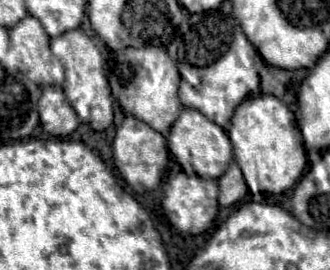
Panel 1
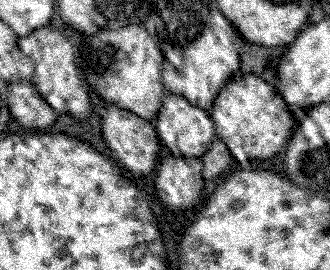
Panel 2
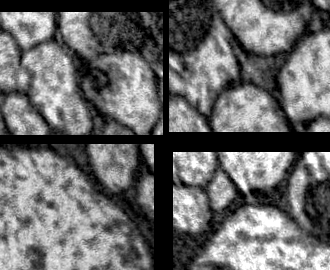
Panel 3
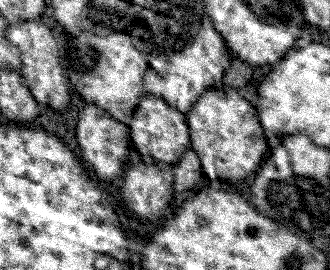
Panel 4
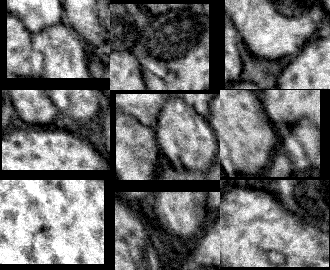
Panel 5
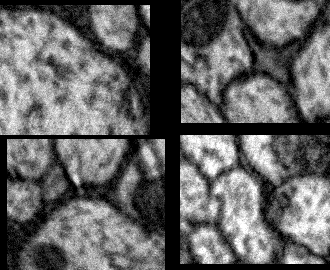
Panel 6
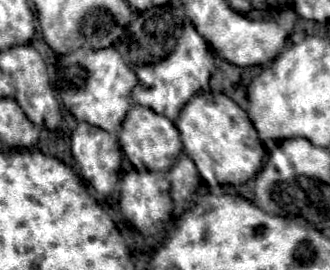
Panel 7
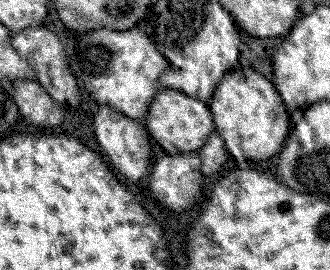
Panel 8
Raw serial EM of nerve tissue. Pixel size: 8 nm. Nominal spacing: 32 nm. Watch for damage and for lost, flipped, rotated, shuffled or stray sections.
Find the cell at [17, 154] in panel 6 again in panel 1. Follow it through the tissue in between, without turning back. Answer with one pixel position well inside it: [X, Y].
[199, 144]

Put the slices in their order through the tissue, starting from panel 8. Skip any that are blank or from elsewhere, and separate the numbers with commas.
8, 7, 4, 2, 1, 3, 5, 6

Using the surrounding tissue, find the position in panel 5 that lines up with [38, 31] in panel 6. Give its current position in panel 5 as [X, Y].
[55, 151]

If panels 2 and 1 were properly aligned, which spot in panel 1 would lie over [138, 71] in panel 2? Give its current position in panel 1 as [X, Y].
[156, 87]

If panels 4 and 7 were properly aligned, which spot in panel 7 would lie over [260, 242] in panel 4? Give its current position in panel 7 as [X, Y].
[268, 240]

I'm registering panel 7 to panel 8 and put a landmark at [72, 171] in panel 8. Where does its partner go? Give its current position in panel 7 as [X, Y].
[45, 186]

